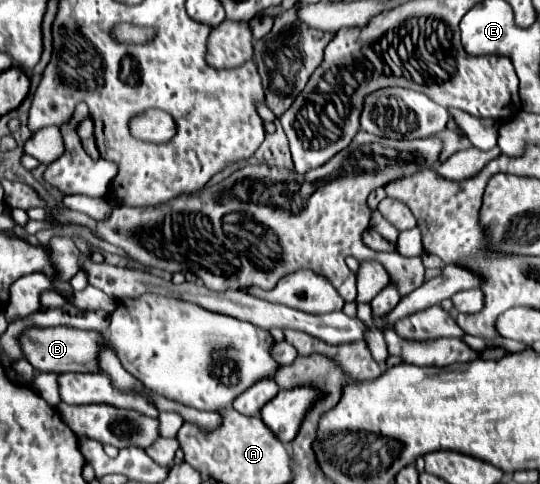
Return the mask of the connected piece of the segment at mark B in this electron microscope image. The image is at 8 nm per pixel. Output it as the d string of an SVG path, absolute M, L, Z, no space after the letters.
M26 327L20 335L20 347L24 359L40 373L101 372L96 367L96 351L104 343L104 337L86 329L72 327Z

